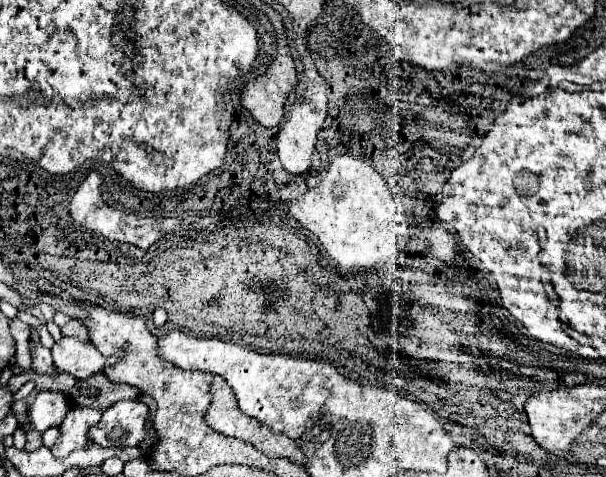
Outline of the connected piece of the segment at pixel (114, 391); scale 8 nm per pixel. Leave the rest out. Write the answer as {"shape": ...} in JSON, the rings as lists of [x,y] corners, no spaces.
{"shape":[[[90,377],[90,381],[82,381],[82,385],[96,387],[100,391],[100,397],[98,399],[70,397],[72,399],[72,407],[78,407],[78,405],[94,405],[98,409],[106,409],[106,407],[114,405],[114,401],[134,399],[140,393],[138,389],[134,389],[130,385],[112,385],[112,383],[108,383],[106,377]]]}

